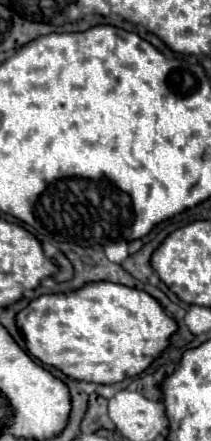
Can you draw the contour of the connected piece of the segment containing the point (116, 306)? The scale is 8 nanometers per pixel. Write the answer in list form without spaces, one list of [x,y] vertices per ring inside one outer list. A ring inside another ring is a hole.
[[[104,281],[98,285],[86,285],[86,289],[78,289],[70,295],[42,295],[16,315],[16,323],[26,339],[32,357],[40,359],[44,365],[60,369],[68,377],[98,385],[120,383],[126,377],[136,377],[146,371],[152,361],[168,349],[170,337],[178,331],[176,319],[164,311],[158,299],[140,289]]]

